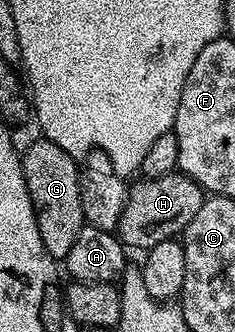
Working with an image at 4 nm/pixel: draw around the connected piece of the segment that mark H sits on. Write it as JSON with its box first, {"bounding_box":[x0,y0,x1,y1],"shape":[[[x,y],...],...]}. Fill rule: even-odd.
{"bounding_box":[115,171,207,250],"shape":[[[180,171],[172,172],[150,180],[138,179],[138,184],[128,189],[115,232],[126,249],[142,248],[148,250],[159,246],[159,242],[180,237],[185,227],[199,214],[199,206],[207,199],[204,188],[189,176],[182,176]]]}

